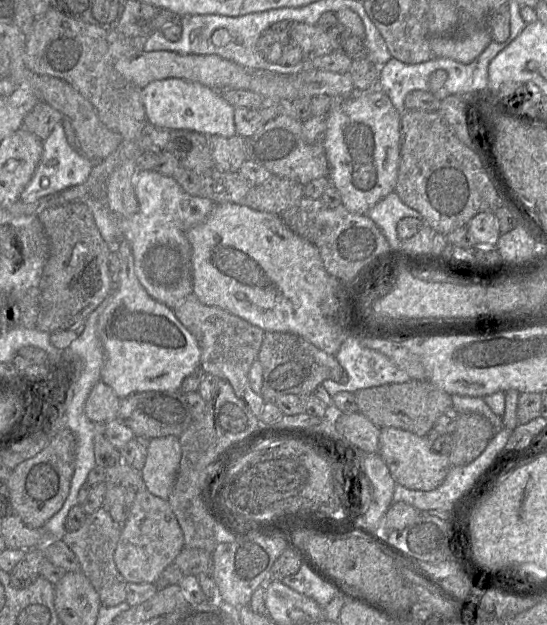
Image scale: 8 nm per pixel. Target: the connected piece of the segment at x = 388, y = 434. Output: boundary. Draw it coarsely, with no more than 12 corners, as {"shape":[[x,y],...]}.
{"shape":[[380,428],[378,453],[396,484],[436,489],[453,467],[426,438]]}

